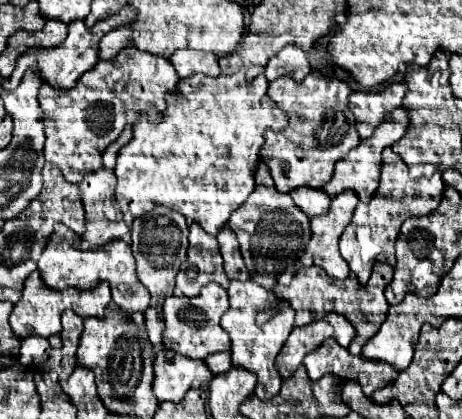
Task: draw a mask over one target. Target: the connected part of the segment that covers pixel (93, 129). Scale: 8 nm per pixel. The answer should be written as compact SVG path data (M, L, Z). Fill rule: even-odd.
M135 46L123 48L111 62L99 60L71 90L55 90L43 82L39 90L39 104L45 120L45 160L59 166L67 182L79 184L87 174L101 168L103 150L117 140L123 132L125 124L135 124L139 118L147 118L149 122L161 122L163 112L167 108L167 96L179 96L179 74L167 58L147 54L143 50L135 50Z

